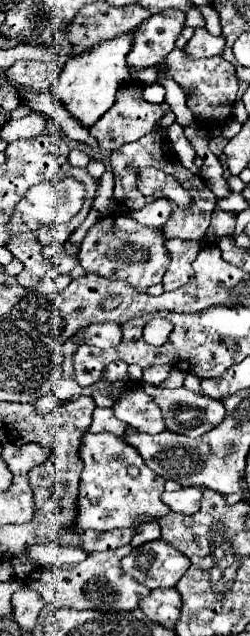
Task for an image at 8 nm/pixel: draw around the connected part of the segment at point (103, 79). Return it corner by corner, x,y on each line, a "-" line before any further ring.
131,30
131,34
121,34
117,38
101,40
97,42
97,46
91,46
79,54
69,56
69,60
61,70
59,82
51,88
50,91
55,94
59,104
63,104
87,128
93,126
105,114
105,110
111,108
111,104
115,102
115,92
125,82
131,82
125,56
133,46
133,36
135,36
135,30

